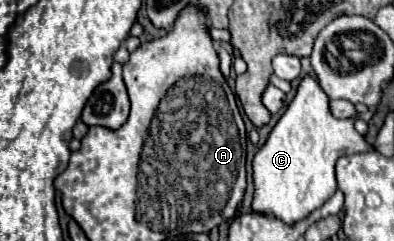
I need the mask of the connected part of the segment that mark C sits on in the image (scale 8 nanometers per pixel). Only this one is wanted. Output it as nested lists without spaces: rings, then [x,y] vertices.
[[[312,73],[304,75],[292,103],[254,157],[252,209],[272,213],[292,225],[332,197],[336,191],[334,163],[338,157],[372,149],[374,147],[354,129],[354,121],[340,121],[332,115],[330,99],[318,79]]]

